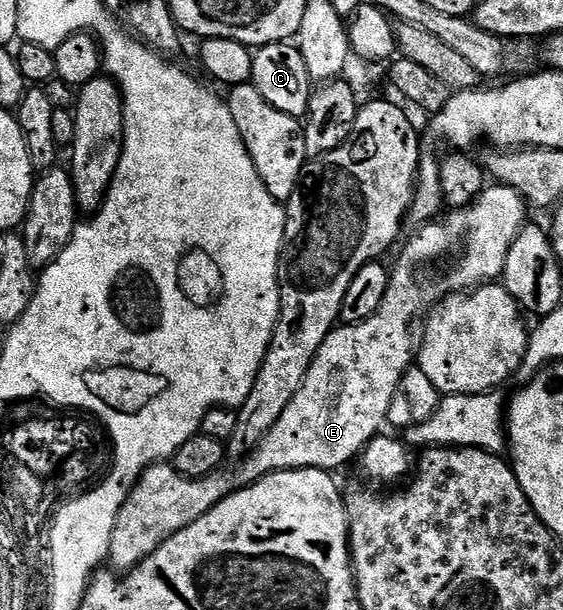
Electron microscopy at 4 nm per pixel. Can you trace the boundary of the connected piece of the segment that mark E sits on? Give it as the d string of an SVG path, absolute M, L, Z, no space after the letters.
M489 185L467 207L448 210L442 217L422 224L416 230L419 232L404 245L403 252L396 257L395 267L393 263L385 301L381 301L379 311L360 323L336 326L329 337L325 337L321 349L317 349L317 357L313 357L313 365L309 365L309 373L305 373L305 381L301 381L301 389L297 389L293 401L289 401L289 406L285 413L281 413L277 425L269 429L269 433L255 446L254 451L236 466L239 468L235 472L220 469L212 475L206 475L204 479L190 479L166 462L157 463L143 472L143 476L136 481L135 488L129 493L125 505L121 505L117 513L117 521L111 534L110 566L119 573L133 570L169 537L185 529L185 525L193 525L193 521L205 517L205 513L209 513L209 509L216 507L226 495L238 488L251 486L261 477L275 471L296 471L302 467L336 469L335 467L345 466L354 455L356 458L384 430L389 409L397 402L398 395L395 394L398 391L400 394L405 376L412 370L413 356L417 351L416 340L411 340L411 326L415 323L415 315L426 316L435 304L449 295L466 293L482 287L484 283L498 280L505 269L509 249L513 249L513 241L517 241L519 232L528 222L527 211L529 212L529 205L513 188Z

